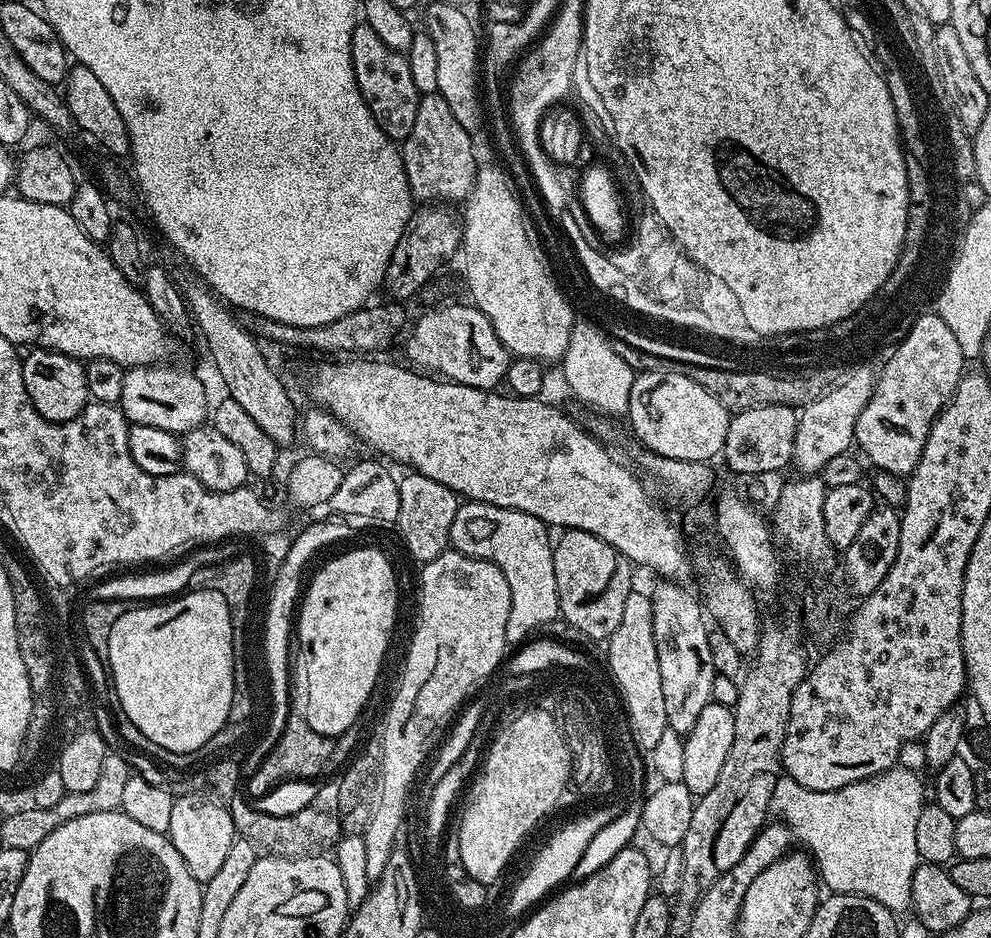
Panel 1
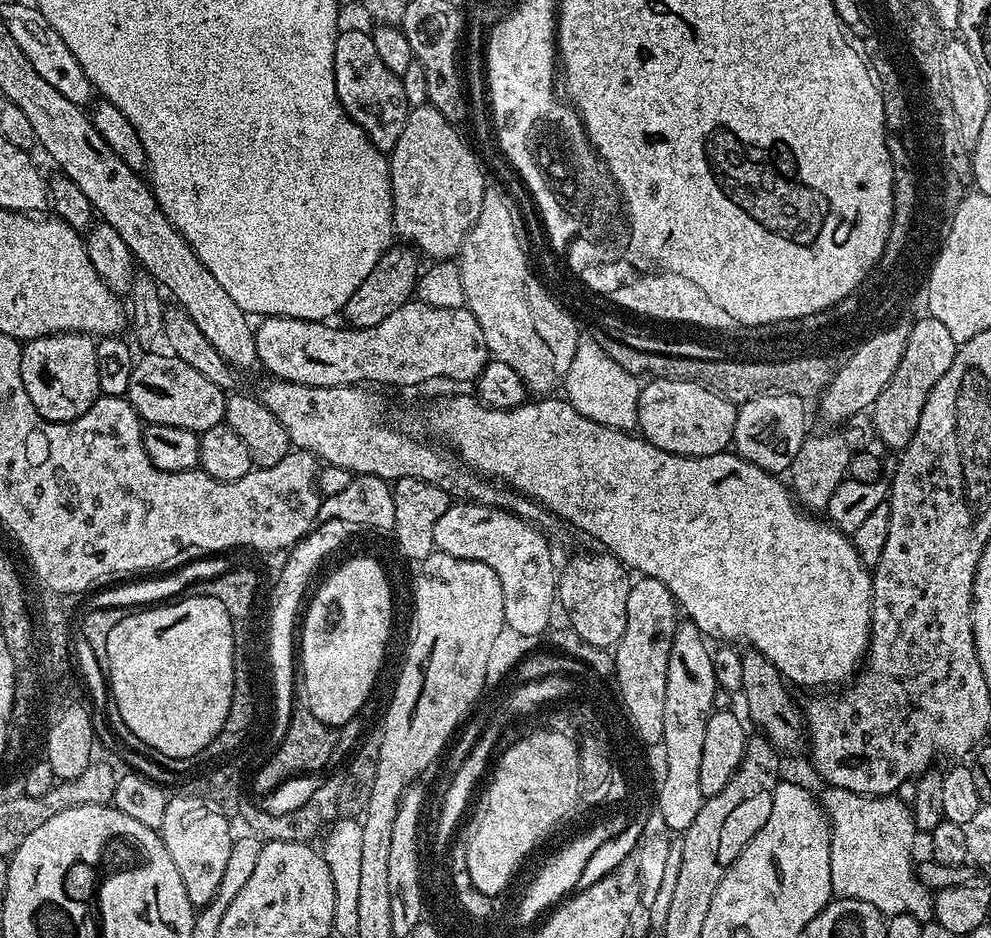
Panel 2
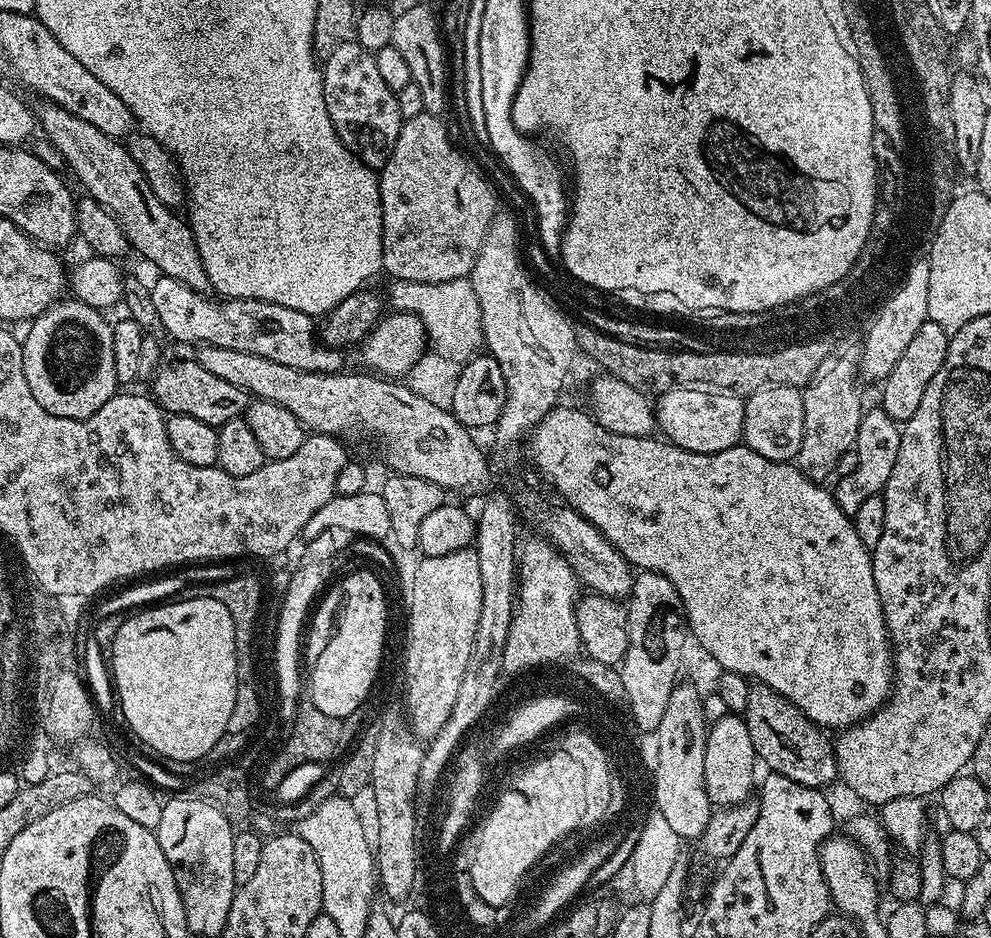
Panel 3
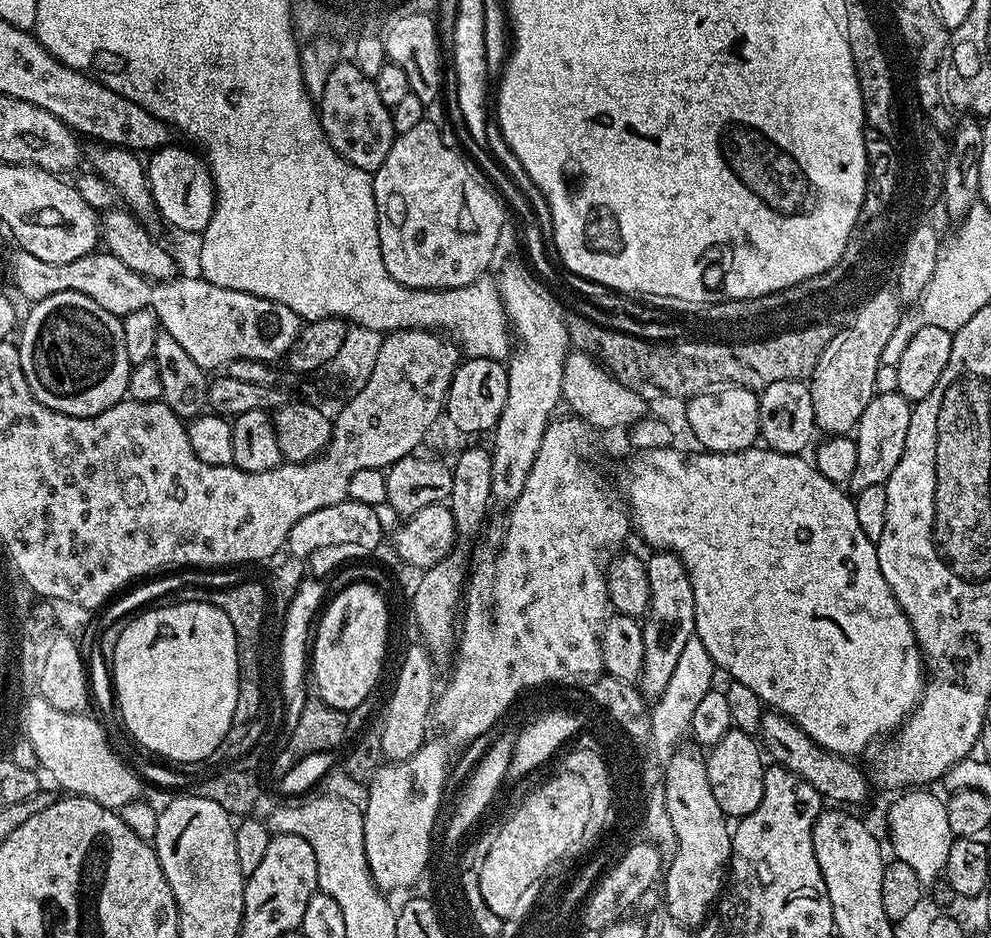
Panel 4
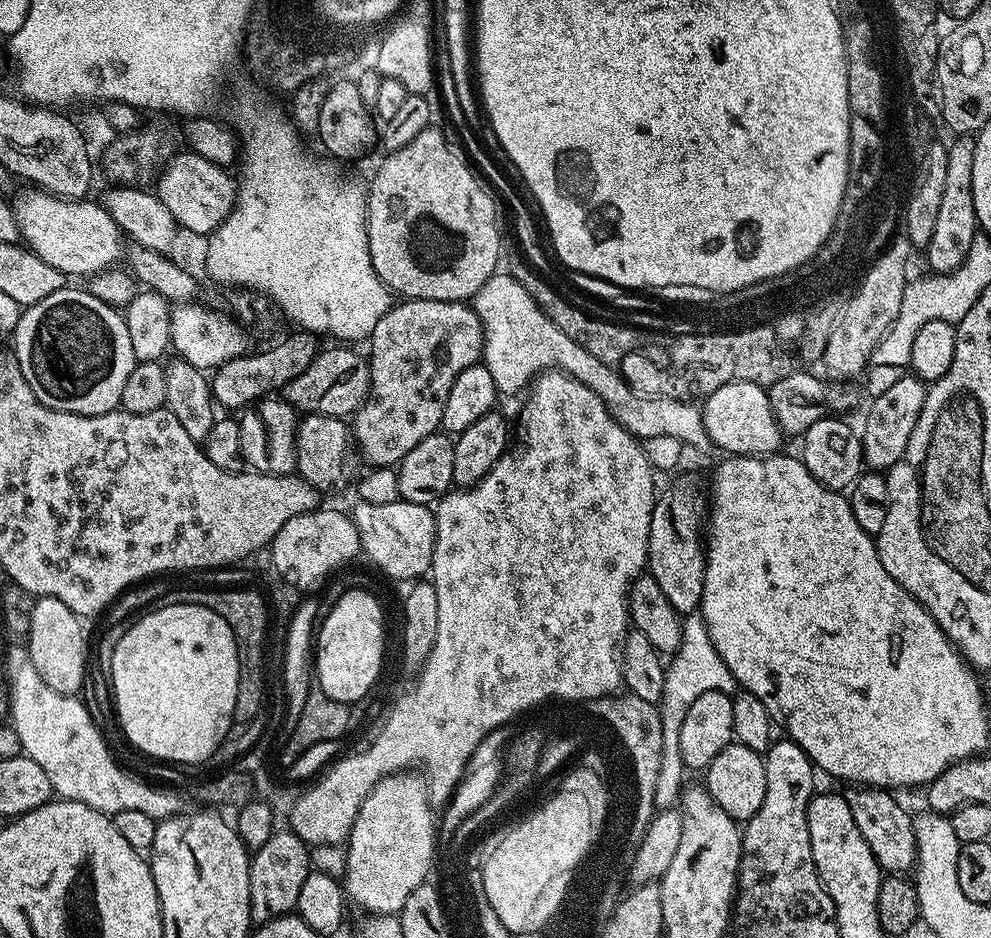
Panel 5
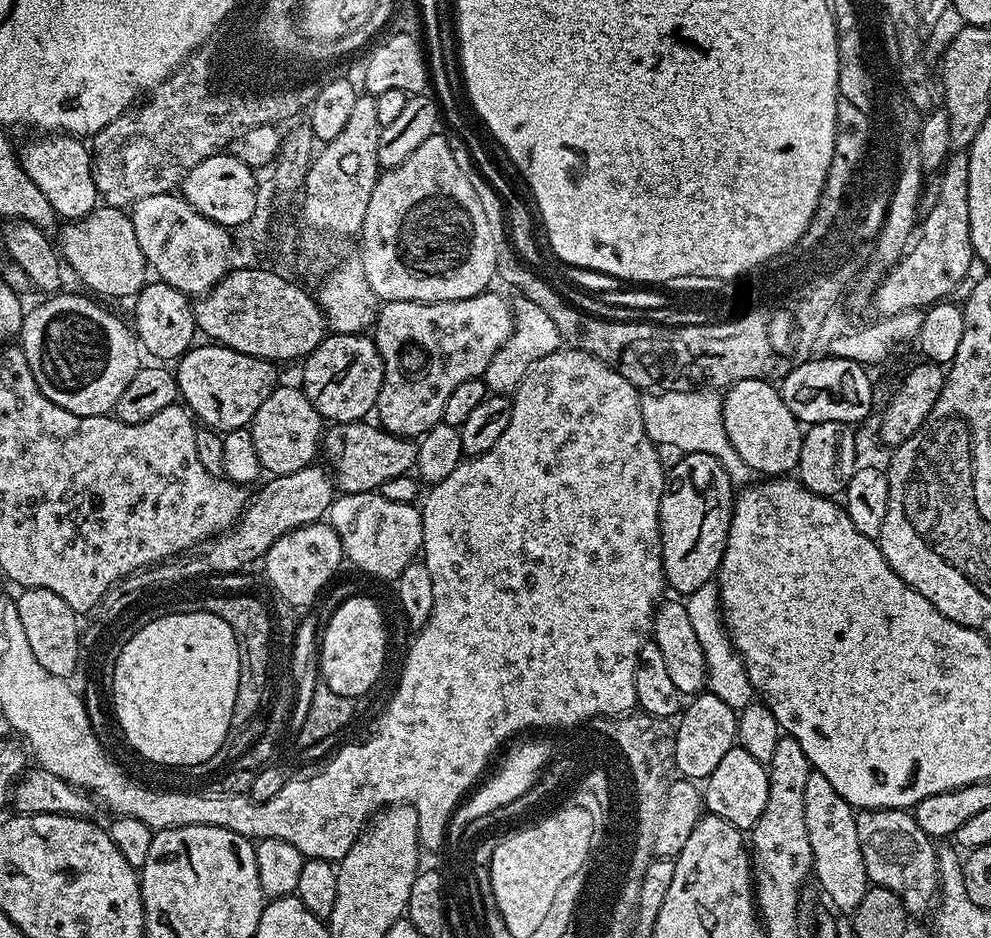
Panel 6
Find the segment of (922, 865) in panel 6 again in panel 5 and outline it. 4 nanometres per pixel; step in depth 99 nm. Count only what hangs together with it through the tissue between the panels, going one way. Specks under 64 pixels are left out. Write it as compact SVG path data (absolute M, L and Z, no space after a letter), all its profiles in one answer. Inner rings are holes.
M856 786L851 791L852 793L847 793L846 796L850 814L854 814L854 820L858 822L858 828L862 830L862 836L866 838L881 869L888 874L907 873L916 863L913 817L908 817L907 810L892 797L895 795L891 791L867 786Z

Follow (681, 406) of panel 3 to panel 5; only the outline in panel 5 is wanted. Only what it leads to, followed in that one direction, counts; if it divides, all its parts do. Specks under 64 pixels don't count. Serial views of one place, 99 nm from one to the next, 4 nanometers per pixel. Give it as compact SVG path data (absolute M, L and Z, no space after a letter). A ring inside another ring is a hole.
M735 380L726 386L718 386L718 390L714 390L714 394L703 397L702 411L704 414L704 429L708 434L709 441L713 445L716 443L724 451L724 454L770 456L781 451L780 436L782 437L782 429L768 401L768 393L761 385Z

